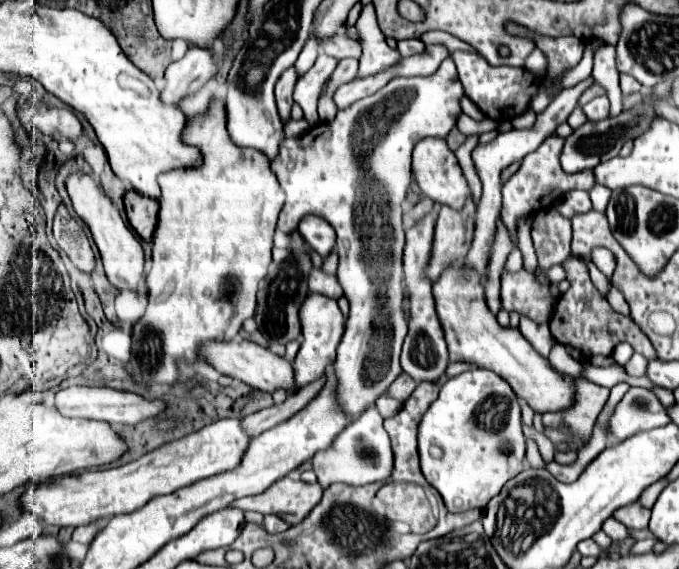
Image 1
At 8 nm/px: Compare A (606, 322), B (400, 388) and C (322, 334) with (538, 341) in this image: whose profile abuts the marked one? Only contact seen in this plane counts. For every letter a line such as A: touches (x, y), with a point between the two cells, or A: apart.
A: touches (551, 332)
B: apart
C: apart

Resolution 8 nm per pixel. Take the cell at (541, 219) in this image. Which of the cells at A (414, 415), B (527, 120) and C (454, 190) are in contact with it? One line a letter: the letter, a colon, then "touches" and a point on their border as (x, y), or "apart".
A: apart
B: apart
C: apart

